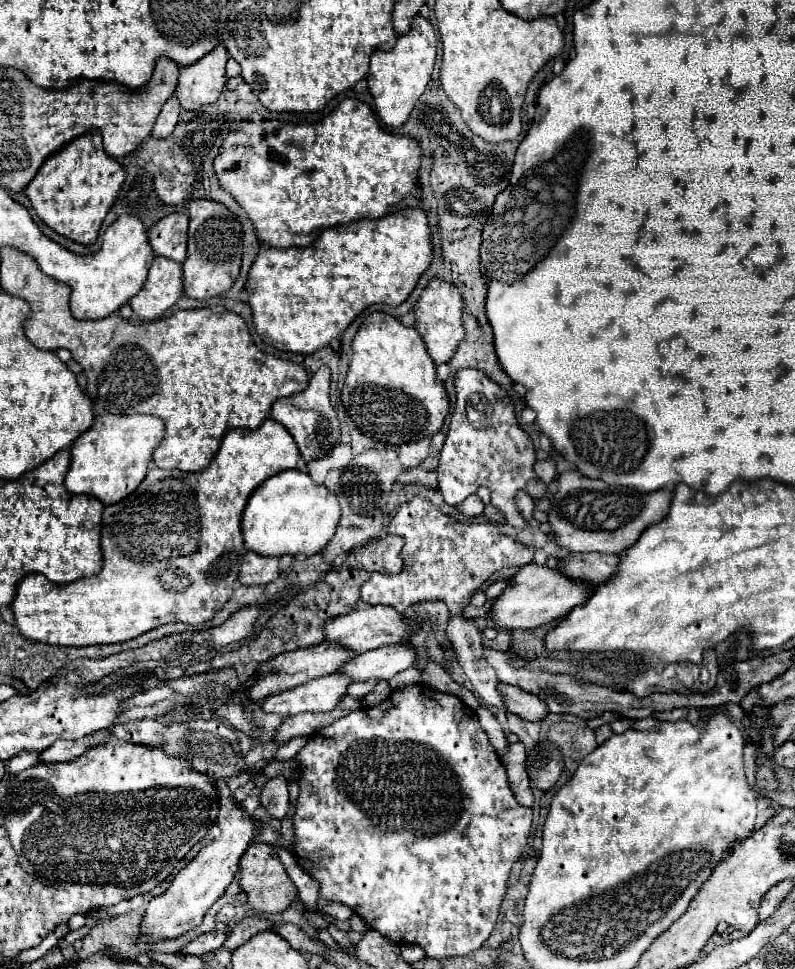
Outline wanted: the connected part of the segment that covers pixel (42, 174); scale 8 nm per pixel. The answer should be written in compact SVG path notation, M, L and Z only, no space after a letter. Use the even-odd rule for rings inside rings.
M99 130L77 136L61 150L53 152L53 156L41 164L35 178L23 190L37 216L49 228L79 244L93 244L97 240L103 218L115 202L125 180L123 166L105 154L101 140L103 138Z

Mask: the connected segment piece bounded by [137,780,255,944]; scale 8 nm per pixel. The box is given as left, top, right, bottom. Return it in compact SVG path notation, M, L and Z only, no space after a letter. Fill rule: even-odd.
M225 780L215 782L215 788L219 794L221 836L217 840L213 840L211 844L203 846L199 850L199 854L173 878L169 888L149 902L147 912L139 924L137 942L155 944L161 940L177 938L177 936L197 928L201 924L205 912L219 900L219 896L225 892L225 888L229 886L229 882L237 874L239 858L243 856L243 852L251 844L253 834L255 834L255 826L253 826L253 820L249 818L249 814L239 810L235 800L229 798L229 790L227 790Z

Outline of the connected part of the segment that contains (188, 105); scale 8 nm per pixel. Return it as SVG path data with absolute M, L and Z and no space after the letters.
M221 42L213 48L213 52L179 70L179 84L175 96L181 102L181 108L197 110L203 104L217 102L219 94L227 84L227 60L229 52L225 48L225 42Z

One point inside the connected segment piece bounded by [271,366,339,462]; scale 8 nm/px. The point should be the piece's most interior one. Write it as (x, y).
(308, 415)

